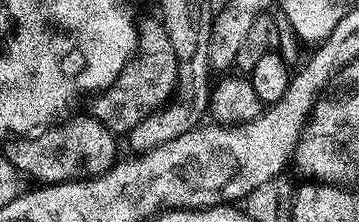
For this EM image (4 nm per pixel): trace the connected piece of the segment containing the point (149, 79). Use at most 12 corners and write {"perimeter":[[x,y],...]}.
{"perimeter":[[163,26],[99,94],[91,114],[117,137],[177,94],[178,57]]}

